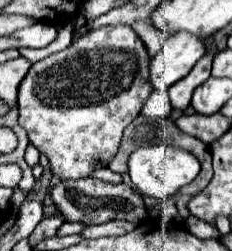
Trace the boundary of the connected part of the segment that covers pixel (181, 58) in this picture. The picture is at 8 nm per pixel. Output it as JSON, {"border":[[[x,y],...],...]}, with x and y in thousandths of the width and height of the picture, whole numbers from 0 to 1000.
{"border":[[[819,131],[733,139],[707,195],[647,243],[647,323],[664,355],[724,363],[759,323],[802,307],[845,243],[888,211],[888,171]]]}

